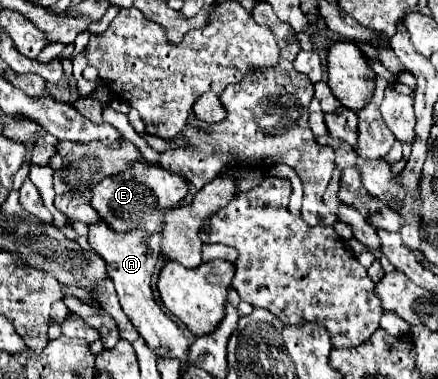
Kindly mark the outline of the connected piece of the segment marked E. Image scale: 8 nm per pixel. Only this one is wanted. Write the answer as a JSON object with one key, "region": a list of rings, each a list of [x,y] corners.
{"region":[[[133,163],[125,173],[117,173],[111,177],[105,177],[101,183],[93,187],[91,207],[113,225],[117,231],[133,231],[133,229],[145,229],[145,231],[161,231],[165,209],[171,209],[179,205],[179,201],[187,195],[187,181],[183,177],[177,177],[175,173],[169,173],[161,167]]]}

